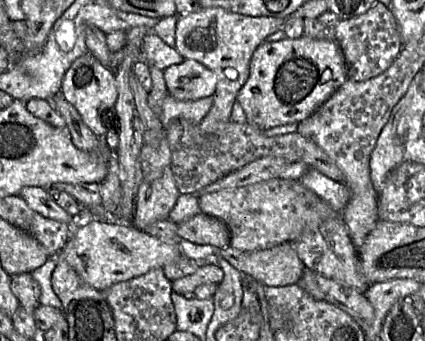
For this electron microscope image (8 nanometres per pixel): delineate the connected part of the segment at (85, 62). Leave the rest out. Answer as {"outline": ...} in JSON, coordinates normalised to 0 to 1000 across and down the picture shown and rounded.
{"outline":[[[212,155],[179,173],[155,208],[141,276],[186,328],[200,367],[224,399],[240,408],[261,372],[249,361],[252,331],[266,320],[278,270],[266,205],[245,194]]]}

